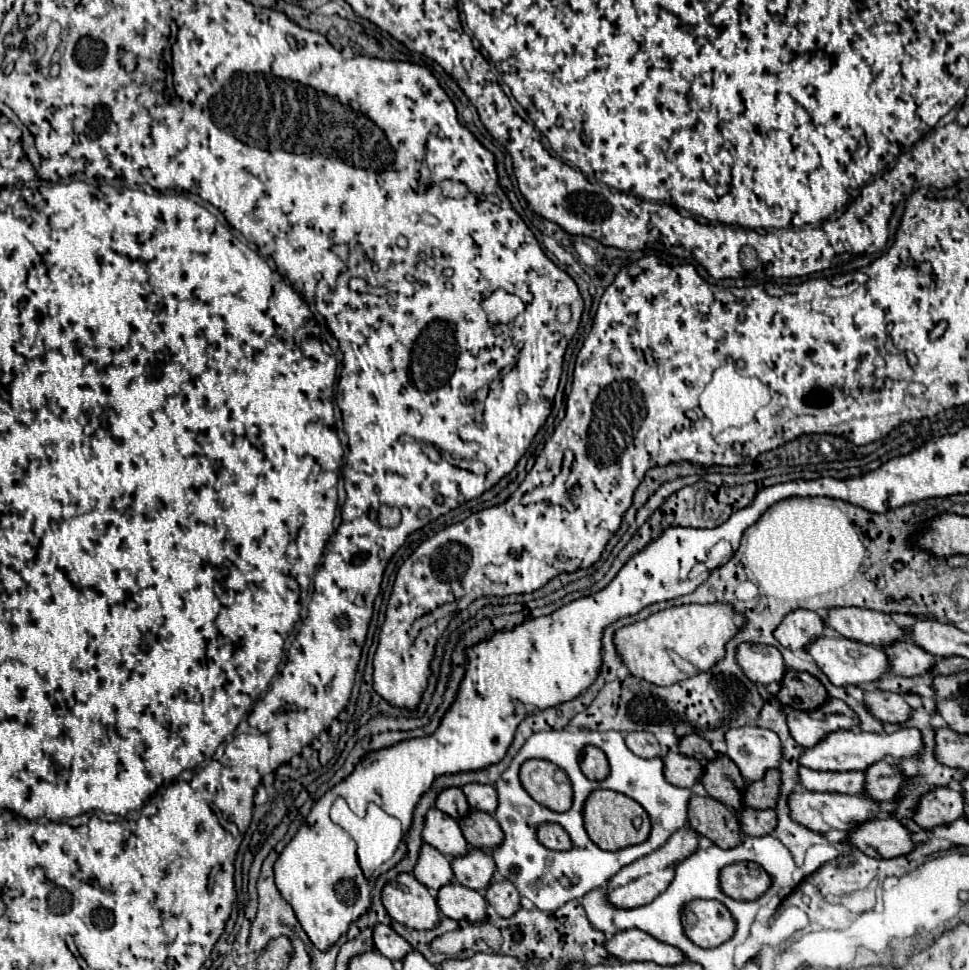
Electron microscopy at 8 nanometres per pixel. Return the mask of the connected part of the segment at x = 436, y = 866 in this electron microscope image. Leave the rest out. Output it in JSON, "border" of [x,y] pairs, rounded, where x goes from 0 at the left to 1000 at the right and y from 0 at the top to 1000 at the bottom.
{"border":[[[436,869],[436,877],[431,881],[431,890],[425,900],[436,912],[444,916],[454,916],[456,912],[469,906],[464,886],[456,881],[452,875],[444,873],[442,869]]]}

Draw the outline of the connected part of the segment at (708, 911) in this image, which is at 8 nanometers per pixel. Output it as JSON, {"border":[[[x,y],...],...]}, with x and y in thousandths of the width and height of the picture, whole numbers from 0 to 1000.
{"border":[[[716,927],[704,939],[708,966],[720,976],[741,976],[757,962],[757,949],[743,929]]]}

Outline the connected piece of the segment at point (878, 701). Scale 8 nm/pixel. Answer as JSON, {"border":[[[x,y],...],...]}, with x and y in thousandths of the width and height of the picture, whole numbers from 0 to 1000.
{"border":[[[892,712],[890,725],[906,741],[916,745],[931,745],[939,737],[939,727],[929,714],[918,712]]]}

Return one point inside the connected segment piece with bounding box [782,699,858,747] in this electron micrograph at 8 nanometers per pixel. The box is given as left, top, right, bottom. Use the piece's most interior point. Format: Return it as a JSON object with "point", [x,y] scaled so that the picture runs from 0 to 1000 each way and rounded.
{"point":[833,749]}

